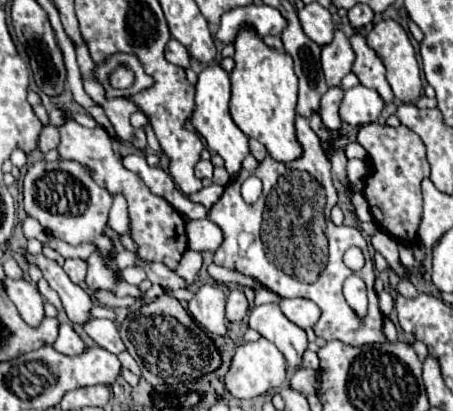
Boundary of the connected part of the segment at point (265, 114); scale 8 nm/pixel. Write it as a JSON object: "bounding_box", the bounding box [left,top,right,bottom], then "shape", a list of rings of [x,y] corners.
{"bounding_box":[231,26,301,162],"shape":[[[243,26],[235,36],[235,68],[231,72],[231,118],[245,136],[257,138],[279,162],[291,162],[301,156],[295,138],[297,76],[289,54],[267,46],[251,26]]]}

